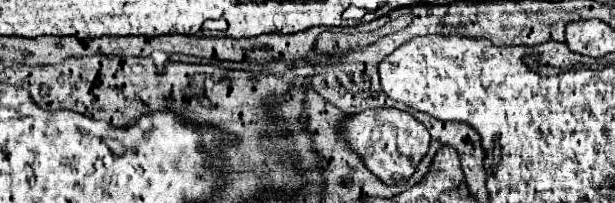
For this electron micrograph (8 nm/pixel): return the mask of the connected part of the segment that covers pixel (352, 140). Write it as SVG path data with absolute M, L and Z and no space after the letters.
M373 108L359 112L355 116L345 118L337 132L347 142L347 146L365 162L365 168L371 170L383 184L403 184L407 182L415 170L421 158L427 154L431 136L427 128L417 122L411 114L401 112L397 108Z

